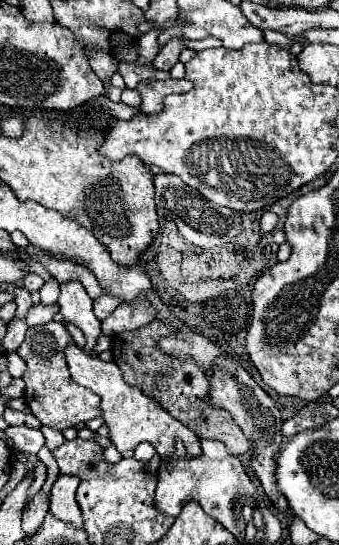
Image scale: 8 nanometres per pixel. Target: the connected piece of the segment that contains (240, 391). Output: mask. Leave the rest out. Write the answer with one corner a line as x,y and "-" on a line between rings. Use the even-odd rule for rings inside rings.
224,355
214,361
214,367
208,373
208,381
210,381
210,405
226,409
232,415
232,419
238,423
238,427
246,433
246,437
254,441
254,455
250,467
260,479
264,493
270,497
270,501
278,511
282,511
284,515
292,513
288,509
288,501
278,493
278,487
274,485
274,457
280,453
280,445
282,445
282,433
280,433
282,419
272,397
252,379
252,375
242,365
238,365
234,359

